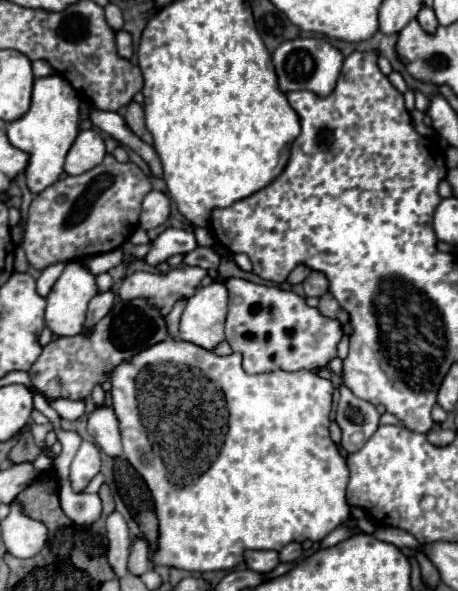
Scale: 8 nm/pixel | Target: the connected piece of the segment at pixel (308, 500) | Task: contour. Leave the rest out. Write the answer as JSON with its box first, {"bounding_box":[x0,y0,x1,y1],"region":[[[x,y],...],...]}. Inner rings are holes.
{"bounding_box":[112,340,350,572],"region":[[[166,340],[140,354],[130,362],[122,362],[112,376],[112,400],[114,412],[120,420],[122,446],[126,460],[138,470],[152,490],[156,504],[156,514],[160,520],[160,538],[158,550],[154,552],[152,562],[172,568],[182,568],[190,572],[212,572],[212,570],[234,570],[242,564],[244,550],[280,550],[288,542],[304,540],[322,540],[338,524],[350,518],[350,506],[346,504],[346,484],[348,484],[348,466],[346,458],[338,452],[336,444],[330,440],[330,408],[332,408],[334,382],[318,374],[300,370],[300,372],[272,372],[272,374],[246,374],[242,370],[242,356],[216,356],[210,350],[204,350],[192,342],[184,340]]]}

